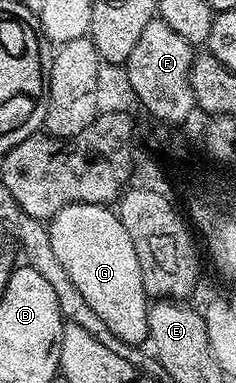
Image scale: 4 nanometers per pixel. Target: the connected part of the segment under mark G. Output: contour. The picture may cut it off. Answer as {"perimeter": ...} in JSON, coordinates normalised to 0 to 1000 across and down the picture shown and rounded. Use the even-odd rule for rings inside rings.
{"perimeter":[[[318,530],[220,564],[199,595],[233,668],[381,804],[445,838],[449,859],[538,896],[614,893],[636,783],[610,765],[568,629],[551,629],[551,608],[534,608],[534,587],[517,587],[504,559],[432,530]]]}

